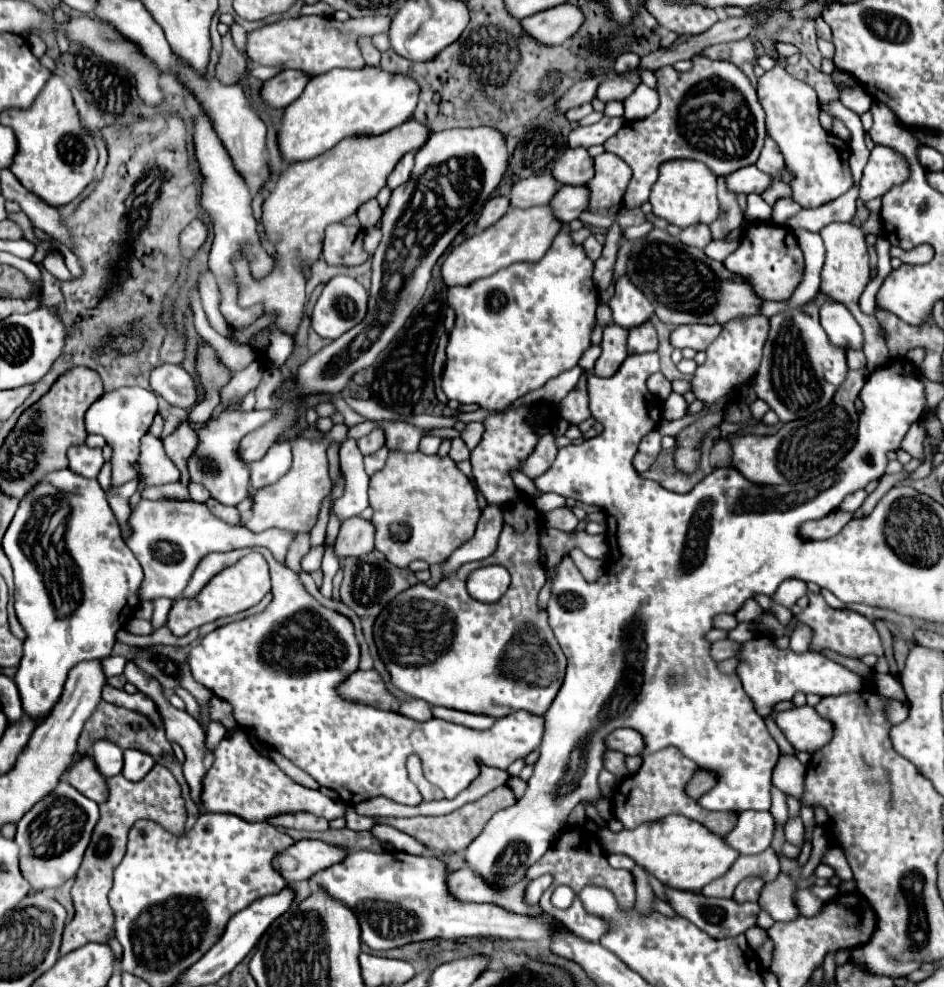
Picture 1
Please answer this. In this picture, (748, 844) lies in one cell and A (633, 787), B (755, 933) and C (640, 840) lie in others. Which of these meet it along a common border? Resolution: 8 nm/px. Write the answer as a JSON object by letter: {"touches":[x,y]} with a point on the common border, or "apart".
{"A":{"touches":[733,827]},"B":"apart","C":{"touches":[731,846]}}

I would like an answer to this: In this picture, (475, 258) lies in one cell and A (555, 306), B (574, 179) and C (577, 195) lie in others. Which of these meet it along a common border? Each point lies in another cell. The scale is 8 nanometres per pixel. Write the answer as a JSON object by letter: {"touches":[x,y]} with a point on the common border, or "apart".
{"A":{"touches":[510,265]},"B":"apart","C":{"touches":[556,214]}}

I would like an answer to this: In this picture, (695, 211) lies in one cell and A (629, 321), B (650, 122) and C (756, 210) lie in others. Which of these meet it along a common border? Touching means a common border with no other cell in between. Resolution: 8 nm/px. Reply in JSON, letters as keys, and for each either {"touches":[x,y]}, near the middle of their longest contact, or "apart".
{"A":"apart","B":{"touches":[677,159]},"C":"apart"}

